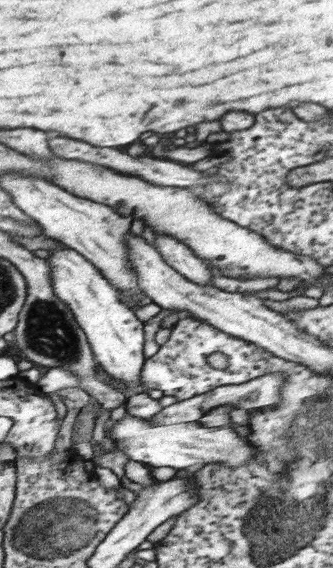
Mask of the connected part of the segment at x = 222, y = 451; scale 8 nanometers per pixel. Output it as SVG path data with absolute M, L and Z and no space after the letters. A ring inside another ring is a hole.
M129 413L123 418L113 421L110 440L131 461L138 461L150 469L172 467L175 470L194 470L213 462L225 462L225 464L235 468L247 465L255 454L255 450L244 441L243 437L239 437L229 425L209 428L200 421L161 425Z

